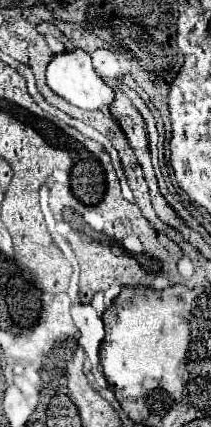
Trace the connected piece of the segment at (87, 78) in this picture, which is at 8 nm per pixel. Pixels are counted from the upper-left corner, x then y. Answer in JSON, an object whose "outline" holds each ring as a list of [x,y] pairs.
{"outline":[[[72,49],[72,51],[64,51],[64,53],[54,55],[48,63],[46,79],[48,79],[48,87],[54,93],[58,93],[68,103],[72,103],[80,109],[92,109],[94,111],[94,109],[106,107],[114,99],[112,89],[96,75],[96,71],[92,67],[92,61],[90,61],[90,55],[82,49]]]}

